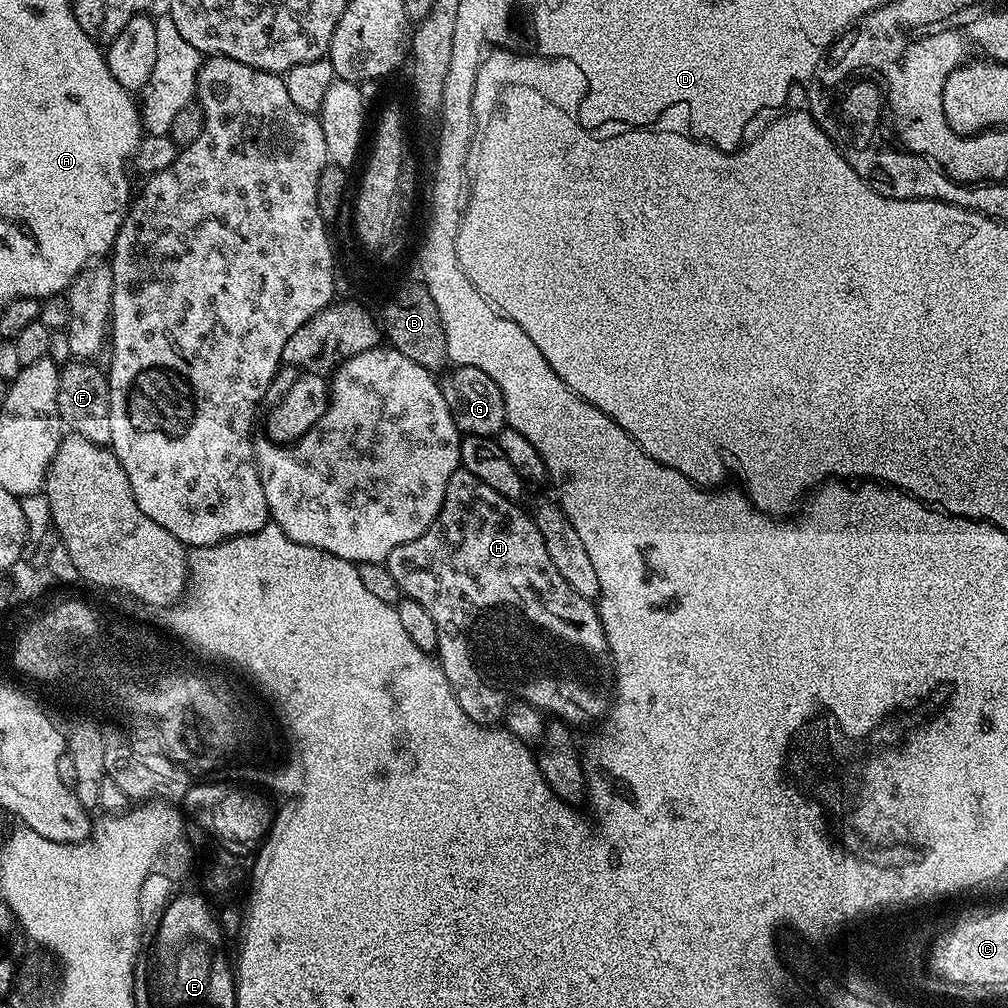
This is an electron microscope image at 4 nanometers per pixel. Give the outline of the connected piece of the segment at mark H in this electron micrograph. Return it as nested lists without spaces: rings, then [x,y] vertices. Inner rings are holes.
[[[457,468],[454,474],[450,474],[450,482],[446,482],[446,494],[440,507],[440,513],[434,518],[434,522],[414,542],[406,542],[396,549],[390,550],[387,558],[390,574],[394,574],[394,582],[398,582],[401,593],[404,596],[414,598],[414,602],[422,602],[430,618],[434,618],[434,626],[438,626],[438,646],[435,655],[438,657],[440,669],[446,674],[446,682],[450,682],[450,690],[462,706],[462,710],[474,722],[485,726],[492,726],[503,717],[509,704],[517,700],[521,704],[529,704],[539,712],[555,718],[569,726],[576,724],[588,724],[591,720],[599,721],[607,717],[610,707],[610,697],[614,692],[614,669],[610,663],[608,639],[604,637],[602,622],[597,605],[591,600],[582,598],[582,594],[574,594],[570,586],[566,586],[566,578],[558,574],[554,562],[550,562],[550,554],[546,554],[546,542],[542,542],[542,534],[538,534],[538,526],[527,511],[520,509],[521,505],[515,500],[498,494],[498,490],[490,490],[486,482],[478,482],[474,474],[467,472],[465,468]]]

